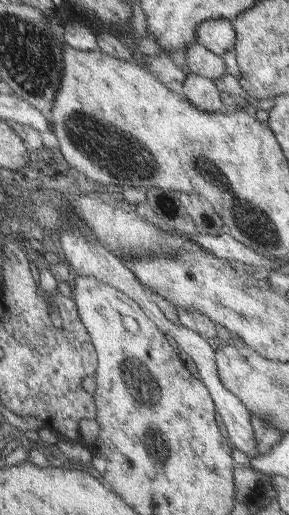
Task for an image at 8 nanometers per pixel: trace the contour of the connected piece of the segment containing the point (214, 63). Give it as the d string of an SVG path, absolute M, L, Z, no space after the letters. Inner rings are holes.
M192 43L184 53L190 73L206 77L211 81L222 78L226 74L226 64L222 57L203 47L200 43Z

